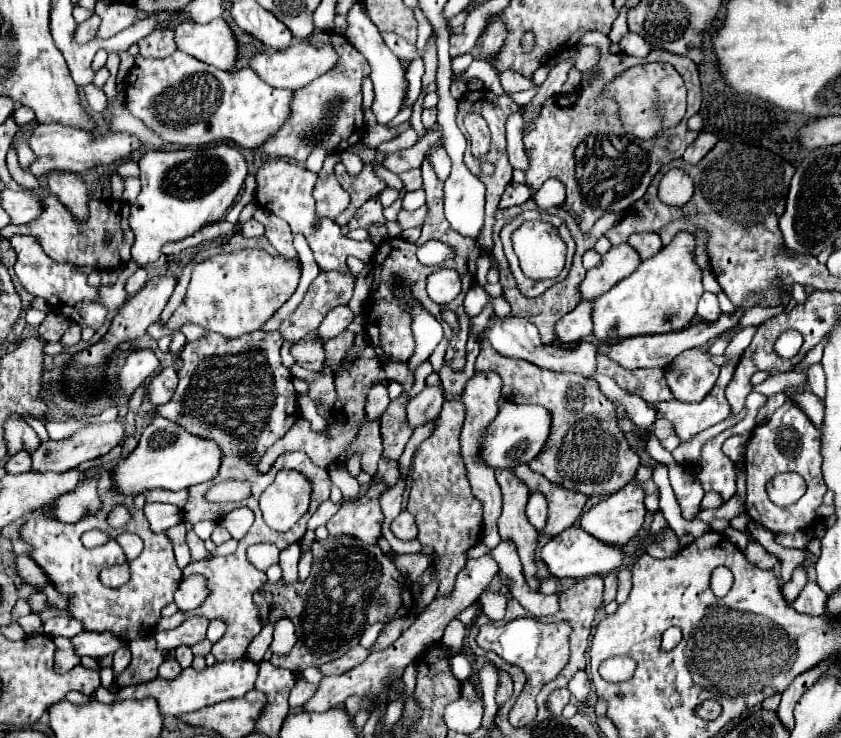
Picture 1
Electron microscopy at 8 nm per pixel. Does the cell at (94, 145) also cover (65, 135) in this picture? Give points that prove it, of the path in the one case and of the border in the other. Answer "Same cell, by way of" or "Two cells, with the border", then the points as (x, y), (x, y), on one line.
Same cell, by way of (78, 150)

